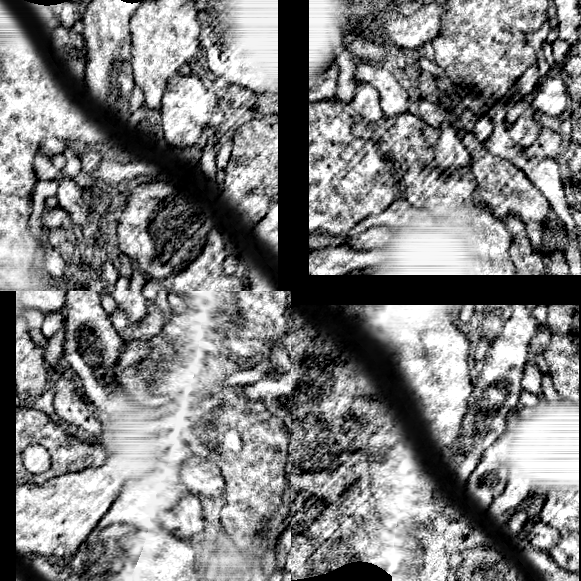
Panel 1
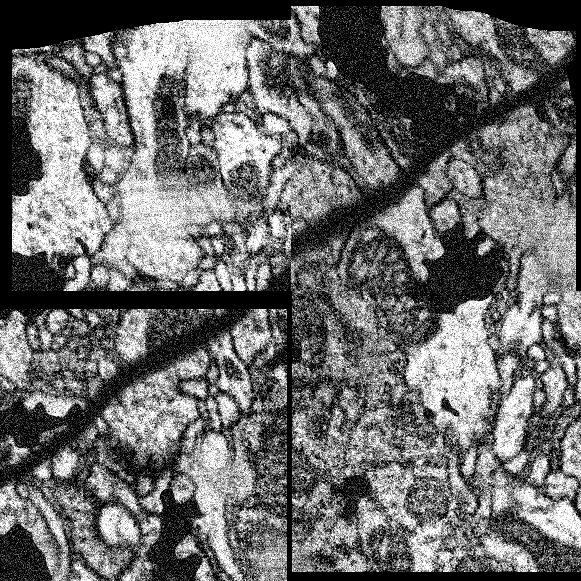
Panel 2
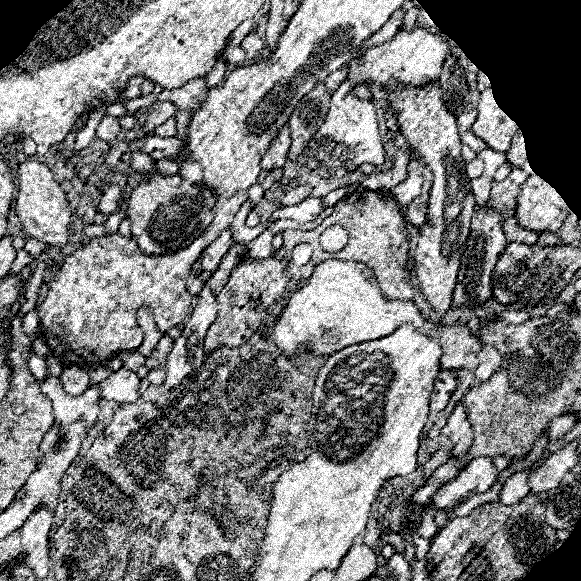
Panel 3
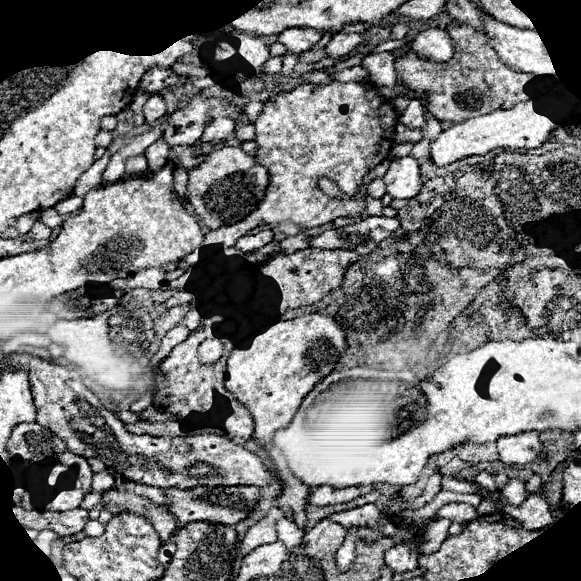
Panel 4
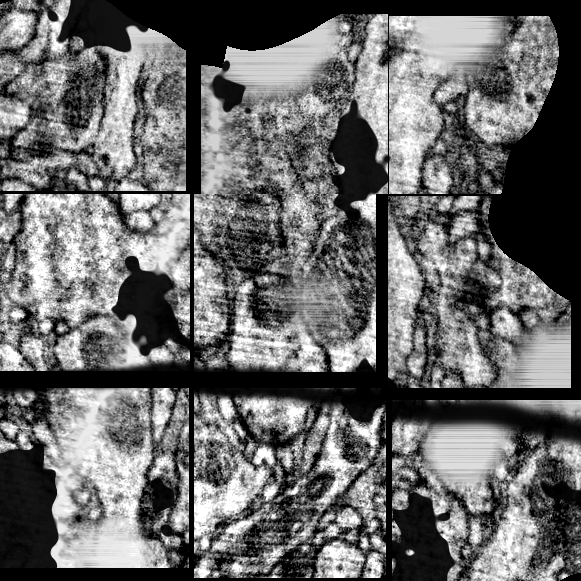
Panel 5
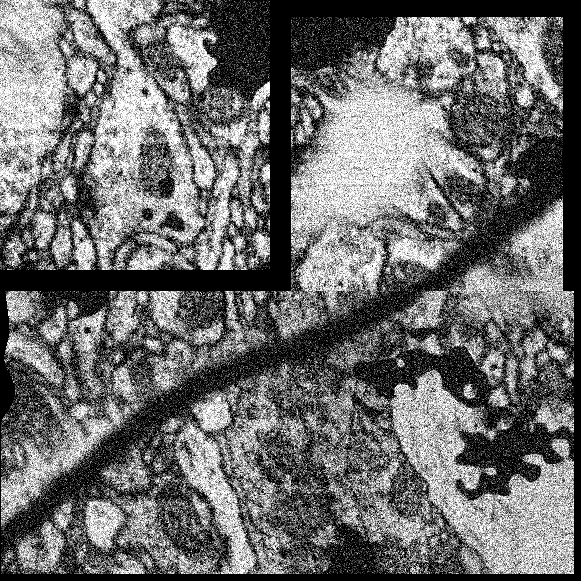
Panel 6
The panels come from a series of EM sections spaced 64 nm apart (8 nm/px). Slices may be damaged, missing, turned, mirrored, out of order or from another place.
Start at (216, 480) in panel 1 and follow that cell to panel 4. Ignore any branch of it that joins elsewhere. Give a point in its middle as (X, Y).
(290, 534)

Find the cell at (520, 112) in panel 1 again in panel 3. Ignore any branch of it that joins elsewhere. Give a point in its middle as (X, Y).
(66, 408)

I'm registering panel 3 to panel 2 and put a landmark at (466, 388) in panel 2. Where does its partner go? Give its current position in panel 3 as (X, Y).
(325, 520)

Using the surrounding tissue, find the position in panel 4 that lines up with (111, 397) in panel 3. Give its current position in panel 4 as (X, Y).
(412, 172)

